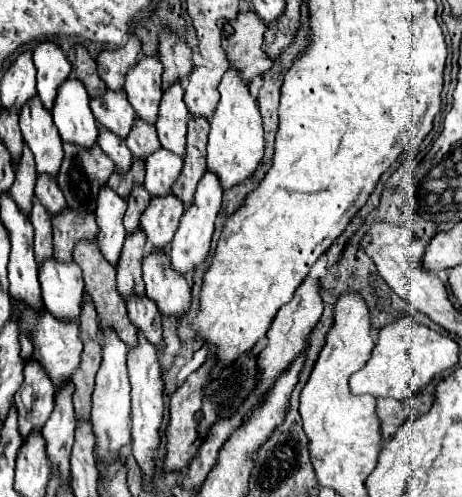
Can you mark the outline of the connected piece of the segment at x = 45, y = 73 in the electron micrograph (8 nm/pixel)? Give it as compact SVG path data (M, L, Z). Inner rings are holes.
M40 42L34 48L34 64L38 70L38 96L42 104L52 110L54 96L58 90L58 84L66 80L72 72L72 66L64 54L64 50L56 42Z

